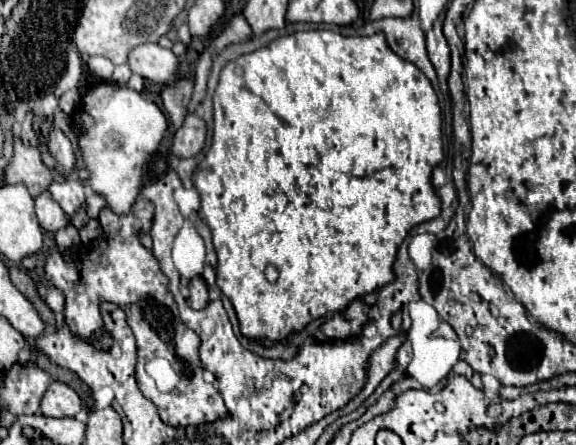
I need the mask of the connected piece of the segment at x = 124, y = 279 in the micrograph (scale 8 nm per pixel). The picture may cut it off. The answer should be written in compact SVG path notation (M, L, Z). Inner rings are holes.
M145 197L137 199L133 211L129 215L117 215L107 205L99 213L99 221L103 227L103 237L95 241L91 247L81 247L73 251L73 263L67 265L61 253L53 253L45 263L45 279L59 287L65 295L65 323L81 337L93 337L95 331L101 327L99 303L111 301L117 303L125 315L127 325L131 327L137 347L139 347L139 369L137 369L137 383L141 393L155 401L159 409L161 421L171 427L187 427L187 425L205 425L229 415L221 393L203 379L203 365L199 359L199 345L201 339L195 331L191 331L179 317L177 303L169 291L169 279L161 271L157 259L151 251L147 251L139 235L149 233L153 225L155 209L153 203ZM153 357L165 357L177 375L181 377L177 385L177 395L161 393L157 387L149 385L145 363Z

